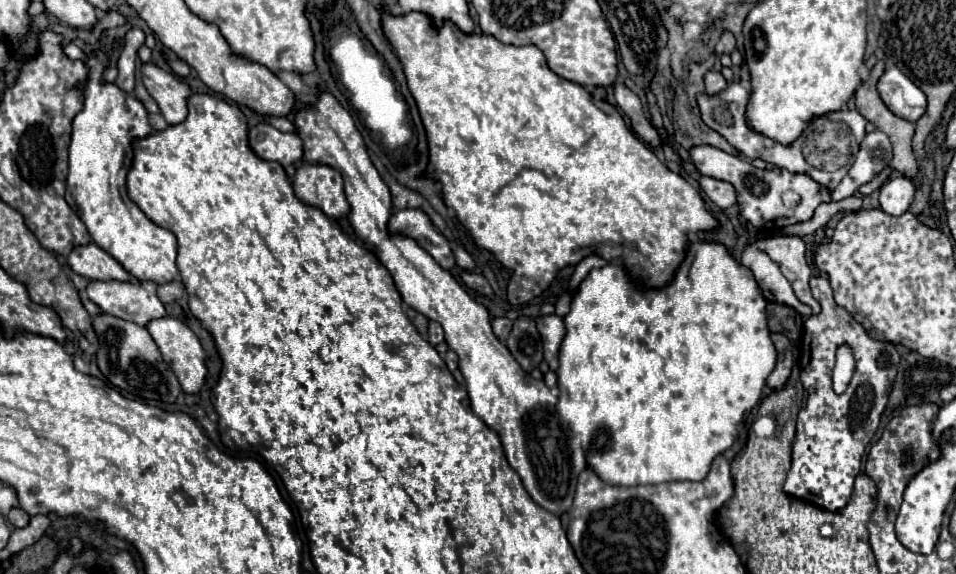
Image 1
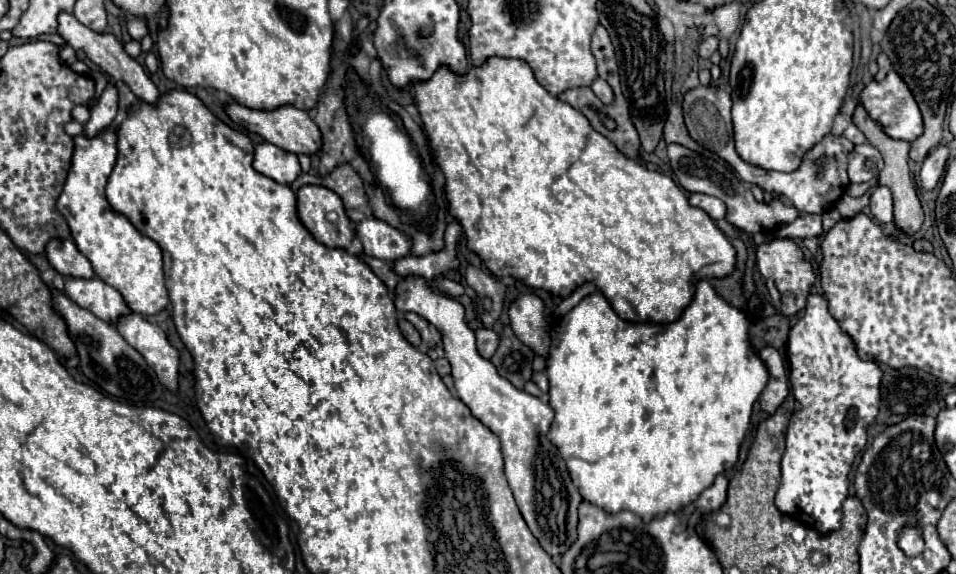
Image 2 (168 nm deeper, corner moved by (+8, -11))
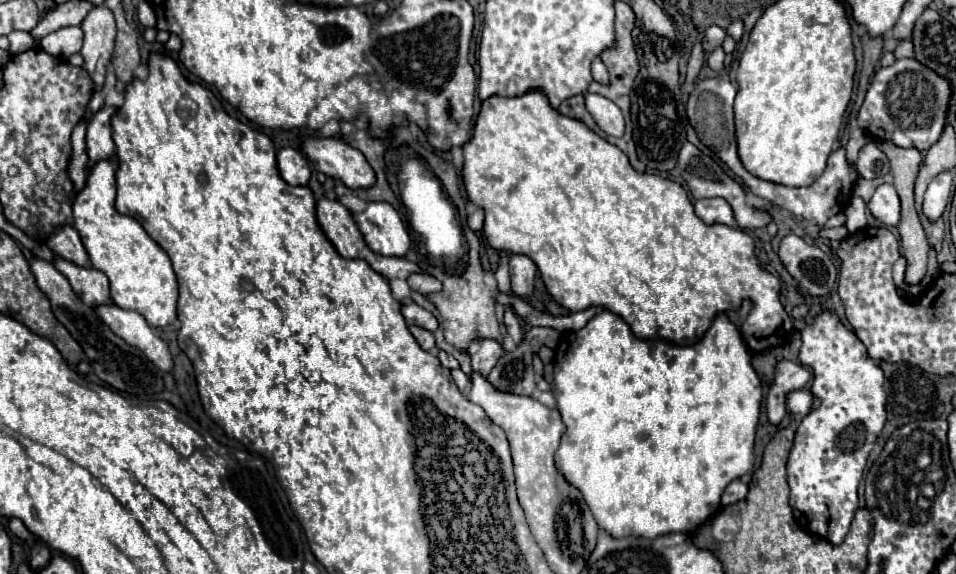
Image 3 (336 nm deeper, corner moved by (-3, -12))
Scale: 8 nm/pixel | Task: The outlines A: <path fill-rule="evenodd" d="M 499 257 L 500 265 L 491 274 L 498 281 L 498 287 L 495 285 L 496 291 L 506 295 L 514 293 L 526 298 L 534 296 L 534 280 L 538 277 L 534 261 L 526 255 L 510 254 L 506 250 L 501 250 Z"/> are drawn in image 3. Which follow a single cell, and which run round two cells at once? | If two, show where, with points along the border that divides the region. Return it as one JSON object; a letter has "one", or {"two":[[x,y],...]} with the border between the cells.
{"A":{"two":[[511,254],[508,260],[508,274],[510,287],[513,292]]}}

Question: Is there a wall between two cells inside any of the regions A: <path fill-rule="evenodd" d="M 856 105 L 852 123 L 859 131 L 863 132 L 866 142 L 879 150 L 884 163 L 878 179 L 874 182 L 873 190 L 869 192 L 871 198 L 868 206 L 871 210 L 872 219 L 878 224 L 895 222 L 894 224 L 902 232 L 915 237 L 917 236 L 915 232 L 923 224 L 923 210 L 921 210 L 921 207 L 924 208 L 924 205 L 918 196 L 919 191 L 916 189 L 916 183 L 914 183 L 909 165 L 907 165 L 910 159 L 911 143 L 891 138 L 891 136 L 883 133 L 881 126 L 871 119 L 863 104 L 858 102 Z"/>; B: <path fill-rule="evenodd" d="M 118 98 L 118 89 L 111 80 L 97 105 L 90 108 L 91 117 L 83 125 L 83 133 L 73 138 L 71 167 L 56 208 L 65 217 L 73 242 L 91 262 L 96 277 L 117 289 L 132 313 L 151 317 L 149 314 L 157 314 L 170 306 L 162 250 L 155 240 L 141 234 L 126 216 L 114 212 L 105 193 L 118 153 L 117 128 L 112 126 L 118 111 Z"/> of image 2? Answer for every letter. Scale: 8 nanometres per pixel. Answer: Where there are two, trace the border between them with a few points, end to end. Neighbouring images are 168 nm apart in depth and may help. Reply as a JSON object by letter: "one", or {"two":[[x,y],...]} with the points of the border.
{"A":{"two":[[874,188],[884,185],[891,192],[894,221]]},"B":{"two":[[111,126],[107,126],[93,136],[82,133]]}}

